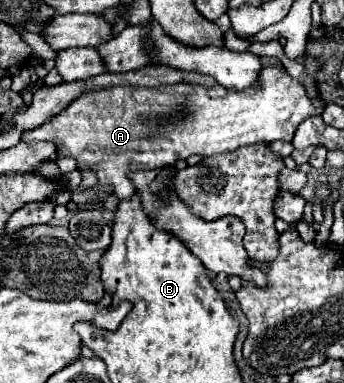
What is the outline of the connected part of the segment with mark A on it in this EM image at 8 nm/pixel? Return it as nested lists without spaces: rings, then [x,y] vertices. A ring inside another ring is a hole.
[[[264,65],[258,77],[258,85],[250,89],[234,91],[222,85],[194,85],[180,81],[172,87],[108,87],[92,93],[80,95],[72,101],[60,115],[56,115],[46,125],[32,129],[22,135],[24,141],[52,141],[58,145],[58,159],[74,157],[78,169],[90,169],[98,175],[98,181],[104,185],[114,185],[118,199],[130,199],[134,195],[134,185],[128,179],[130,171],[160,169],[174,165],[178,159],[188,159],[190,155],[218,155],[234,151],[244,145],[254,145],[260,141],[292,141],[298,125],[312,117],[322,115],[324,99],[320,97],[316,85],[316,97],[310,99],[304,83],[286,73],[280,65]]]

